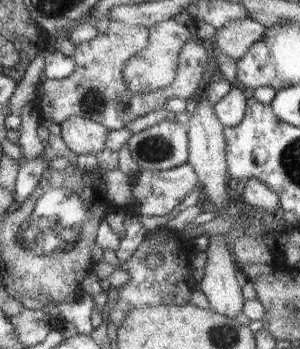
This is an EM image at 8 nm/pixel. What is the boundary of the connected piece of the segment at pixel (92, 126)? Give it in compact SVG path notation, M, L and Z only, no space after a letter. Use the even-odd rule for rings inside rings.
M83 116L67 118L59 124L61 137L71 152L96 154L106 149L108 129L99 122Z

